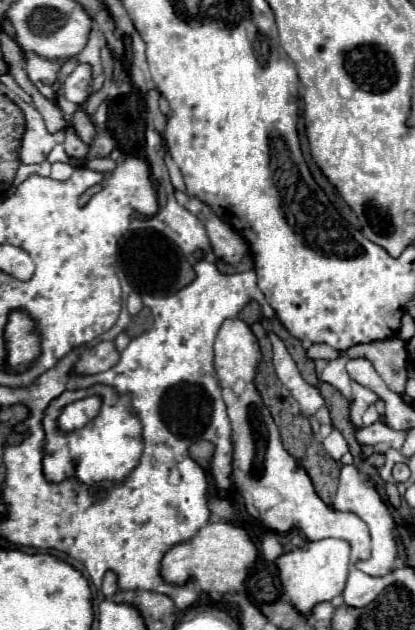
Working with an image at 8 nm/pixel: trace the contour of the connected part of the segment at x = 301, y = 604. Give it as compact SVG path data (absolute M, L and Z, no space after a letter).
M305 539L299 547L285 551L277 557L279 577L283 583L283 593L287 601L299 609L299 613L311 613L313 605L319 601L331 601L333 597L341 595L347 581L347 569L349 569L349 553L351 547L343 539L321 539L321 541L309 541Z

